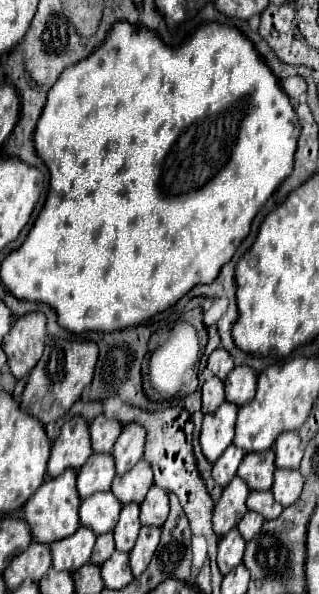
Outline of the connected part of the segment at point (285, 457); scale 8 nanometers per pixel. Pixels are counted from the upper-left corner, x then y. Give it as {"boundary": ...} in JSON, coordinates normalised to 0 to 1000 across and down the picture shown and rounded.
{"boundary":[[[884,727],[859,744],[865,788],[915,788],[928,791],[947,774],[947,747],[934,727]]]}

